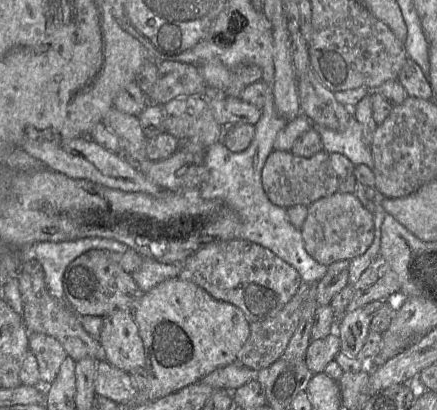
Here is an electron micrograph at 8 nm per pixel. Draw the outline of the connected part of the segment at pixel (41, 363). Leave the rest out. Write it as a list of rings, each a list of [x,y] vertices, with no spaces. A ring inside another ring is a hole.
[[[29,332],[28,349],[37,360],[40,385],[47,387],[55,380],[67,353],[56,338],[37,332]]]

